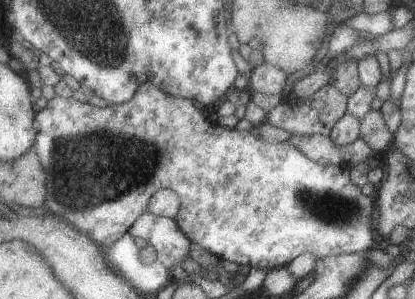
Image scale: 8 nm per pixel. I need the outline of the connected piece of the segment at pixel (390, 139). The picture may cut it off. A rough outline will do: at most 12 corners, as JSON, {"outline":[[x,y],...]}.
{"outline":[[382,109],[362,119],[362,138],[381,156],[394,143]]}

